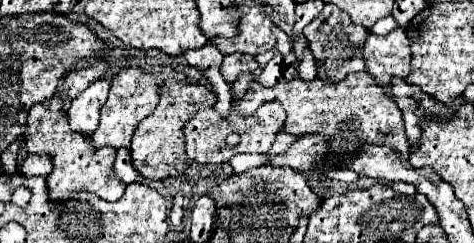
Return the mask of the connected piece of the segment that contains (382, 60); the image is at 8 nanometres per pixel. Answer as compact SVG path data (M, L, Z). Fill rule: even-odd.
M397 27L384 37L370 33L366 39L366 45L364 45L364 61L366 61L366 73L370 73L380 87L388 87L392 77L406 77L411 71L410 40L406 30Z

